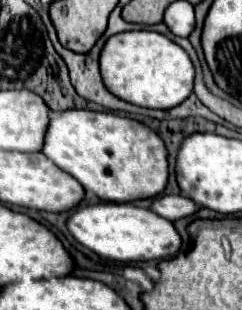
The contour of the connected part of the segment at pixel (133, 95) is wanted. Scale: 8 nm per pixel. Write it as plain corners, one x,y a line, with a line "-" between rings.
128,31
112,35
100,55
104,85
120,99
148,109
172,109
192,95
194,63
188,53
168,37
154,31

